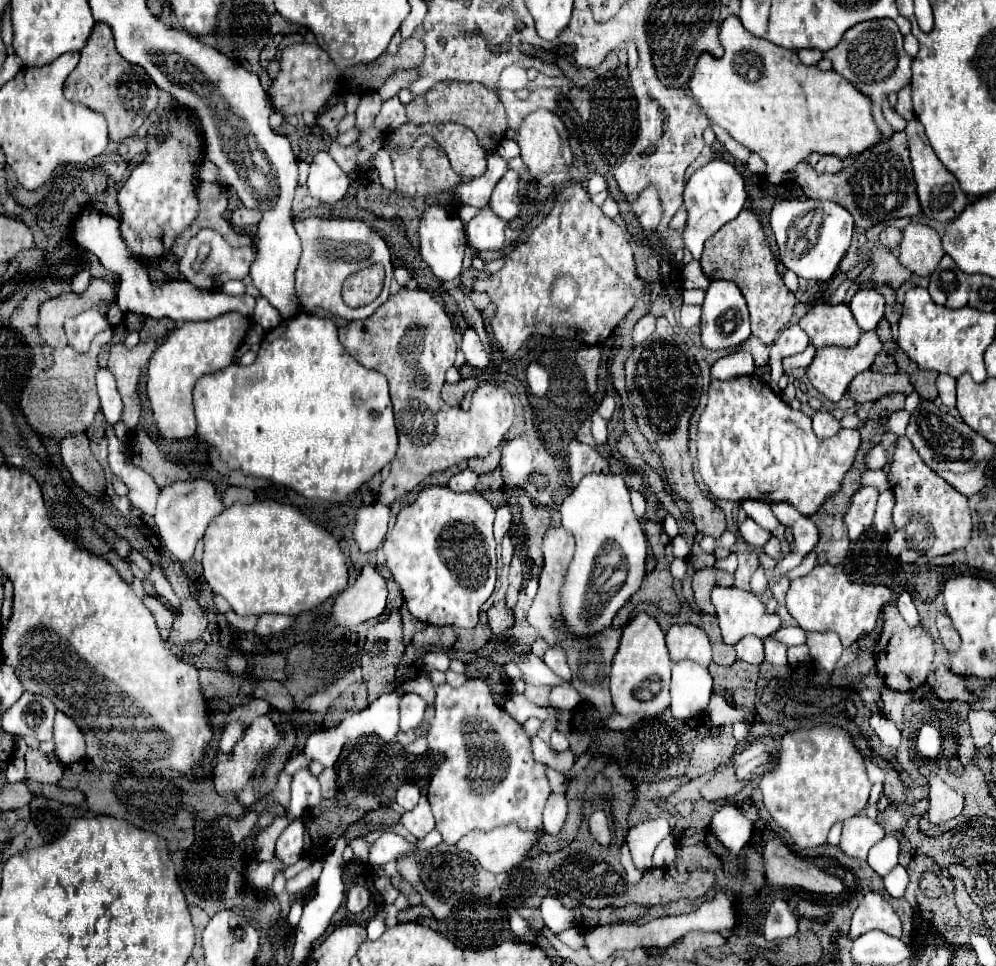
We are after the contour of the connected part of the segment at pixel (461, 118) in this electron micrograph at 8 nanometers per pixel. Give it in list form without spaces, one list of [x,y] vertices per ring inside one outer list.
[[[438,82],[434,88],[430,88],[424,96],[414,98],[410,104],[406,104],[406,116],[412,124],[446,124],[456,122],[464,124],[474,130],[478,140],[482,142],[484,150],[494,150],[498,146],[508,130],[508,116],[502,106],[502,100],[496,90],[490,90],[478,82]]]

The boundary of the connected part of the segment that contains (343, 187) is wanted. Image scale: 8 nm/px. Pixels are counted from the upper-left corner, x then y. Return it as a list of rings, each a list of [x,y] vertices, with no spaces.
[[[318,152],[310,164],[310,174],[306,180],[308,194],[322,204],[336,204],[348,190],[346,172],[334,162],[328,152]]]

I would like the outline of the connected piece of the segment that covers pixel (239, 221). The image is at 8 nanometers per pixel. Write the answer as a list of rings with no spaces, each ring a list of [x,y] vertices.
[[[240,206],[240,208],[236,208],[236,210],[232,212],[232,218],[230,218],[230,220],[232,220],[232,224],[238,226],[238,228],[248,228],[248,226],[258,226],[260,218],[262,218],[260,210],[248,210],[248,208]]]

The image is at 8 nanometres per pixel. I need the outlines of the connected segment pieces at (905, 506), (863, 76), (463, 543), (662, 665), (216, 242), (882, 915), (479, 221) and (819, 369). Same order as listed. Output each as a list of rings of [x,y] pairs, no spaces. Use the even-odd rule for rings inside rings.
[[[900,436],[896,440],[894,456],[888,462],[888,484],[896,498],[896,504],[894,504],[894,526],[896,528],[904,528],[912,518],[926,518],[926,524],[930,526],[932,536],[934,536],[934,546],[926,550],[928,558],[942,556],[942,554],[948,554],[948,552],[954,552],[966,546],[970,532],[972,532],[968,498],[962,496],[958,490],[954,490],[938,474],[934,474],[916,454],[916,450],[912,448],[906,436]]]
[[[888,18],[860,22],[860,24],[852,26],[850,30],[846,30],[840,44],[836,48],[828,50],[824,54],[824,58],[828,58],[832,62],[832,68],[836,72],[840,72],[840,76],[844,76],[852,86],[856,86],[856,90],[860,90],[864,96],[870,98],[874,122],[880,128],[882,142],[886,142],[894,134],[894,130],[890,128],[890,124],[886,122],[884,114],[882,114],[884,96],[898,92],[902,86],[910,84],[910,78],[912,78],[912,72],[910,72],[912,58],[902,48],[902,34],[900,34],[896,22],[888,20]]]
[[[448,486],[424,488],[416,502],[402,508],[394,528],[382,544],[386,566],[402,590],[408,610],[434,626],[474,628],[482,604],[490,598],[496,582],[496,542],[492,534],[494,508],[478,492],[454,492]]]
[[[646,612],[636,614],[624,628],[618,652],[612,660],[610,670],[610,694],[614,702],[614,710],[622,716],[628,714],[660,714],[670,704],[670,668],[672,662],[668,658],[668,650],[664,644],[664,632],[658,622]]]
[[[202,228],[196,238],[190,240],[188,248],[186,248],[186,254],[180,258],[180,274],[184,276],[184,280],[188,280],[190,284],[194,284],[196,288],[204,288],[204,290],[218,290],[224,282],[236,278],[236,280],[242,280],[248,276],[248,268],[250,264],[254,262],[256,258],[256,250],[252,250],[252,246],[242,246],[242,248],[232,248],[218,232],[210,230],[210,228]],[[200,244],[208,244],[210,246],[210,254],[204,262],[204,268],[200,272],[194,272],[192,270],[192,262],[196,260],[198,256],[198,248]]]
[[[870,892],[864,896],[860,906],[856,908],[850,924],[850,936],[858,938],[868,930],[884,930],[896,938],[902,934],[902,924],[894,908],[882,898],[878,892]]]
[[[488,206],[482,208],[468,224],[466,224],[466,240],[474,252],[484,250],[502,250],[504,248],[504,226]]]
[[[872,330],[872,332],[862,332],[860,342],[858,342],[856,346],[852,346],[852,348],[842,348],[842,346],[838,346],[838,348],[836,348],[836,346],[820,348],[820,350],[816,352],[816,358],[812,360],[812,364],[806,368],[806,374],[808,374],[810,382],[812,382],[812,386],[814,386],[820,394],[824,394],[824,396],[826,396],[828,400],[832,400],[832,402],[838,402],[838,400],[844,396],[844,392],[848,390],[848,384],[852,382],[852,378],[854,378],[856,374],[860,374],[860,372],[864,372],[864,370],[870,368],[870,364],[874,362],[876,354],[880,352],[880,348],[882,348],[882,342],[880,342],[876,330]]]

